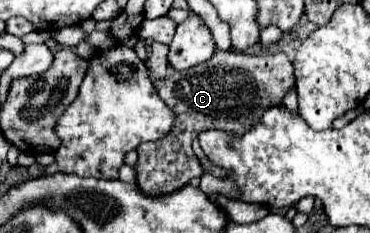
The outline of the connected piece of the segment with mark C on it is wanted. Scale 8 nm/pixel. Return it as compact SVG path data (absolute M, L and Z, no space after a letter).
M153 42L151 56L147 58L147 70L153 86L157 88L161 100L175 112L175 122L171 132L155 142L145 142L137 148L137 188L147 196L171 194L191 178L201 176L203 168L191 150L193 138L201 130L219 128L233 134L243 134L249 130L267 106L281 104L285 92L293 86L293 66L285 54L275 56L249 56L243 52L215 52L205 64L189 70L175 70L168 60L169 46Z

